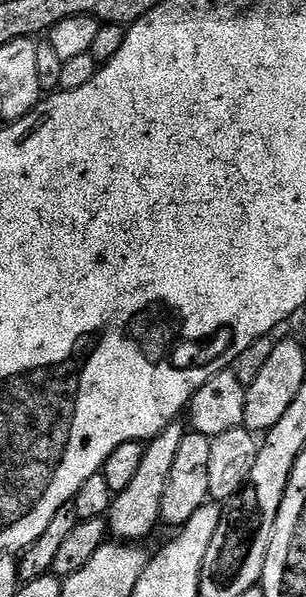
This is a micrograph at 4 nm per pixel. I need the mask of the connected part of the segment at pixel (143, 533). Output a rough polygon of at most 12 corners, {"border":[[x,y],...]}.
{"border":[[187,431],[145,442],[136,476],[110,504],[108,529],[138,543],[162,521],[168,474]]}

